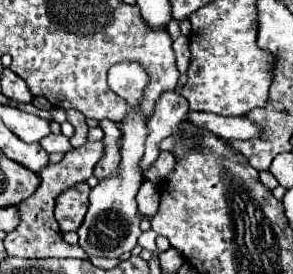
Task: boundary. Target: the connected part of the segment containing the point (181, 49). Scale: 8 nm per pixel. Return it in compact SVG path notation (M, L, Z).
M180 36L174 42L174 52L176 52L176 65L180 74L185 74L190 64L190 48L188 48L188 38Z

